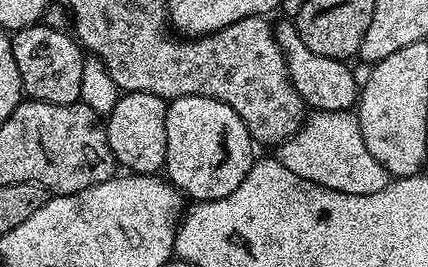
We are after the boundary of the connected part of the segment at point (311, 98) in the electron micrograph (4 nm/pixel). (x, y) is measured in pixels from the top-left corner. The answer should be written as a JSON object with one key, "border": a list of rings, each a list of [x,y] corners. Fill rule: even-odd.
{"border":[[[288,20],[281,21],[277,21],[274,26],[276,43],[280,45],[284,59],[288,61],[288,76],[292,79],[292,87],[298,92],[305,107],[313,111],[352,110],[358,102],[358,82],[356,86],[356,78],[348,67],[349,63],[310,52],[310,48],[306,48],[302,36],[296,31],[295,25]]]}

